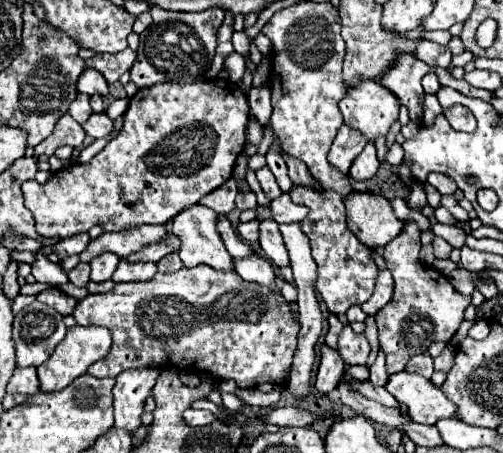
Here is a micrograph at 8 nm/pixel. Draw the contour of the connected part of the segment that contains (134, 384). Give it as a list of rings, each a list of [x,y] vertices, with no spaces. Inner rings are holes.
[[[145,366],[143,370],[127,370],[117,376],[117,384],[113,388],[115,428],[133,434],[141,426],[143,406],[157,382],[157,376],[159,366]]]

